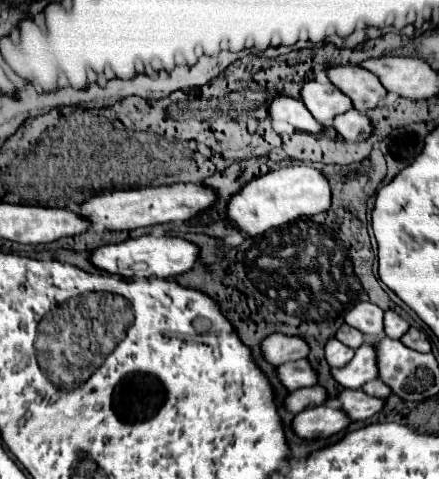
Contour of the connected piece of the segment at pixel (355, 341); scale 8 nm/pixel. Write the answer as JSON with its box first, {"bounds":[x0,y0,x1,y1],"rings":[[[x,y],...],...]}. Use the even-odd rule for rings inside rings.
{"bounds":[335,325,365,349],"rings":[[[341,325],[341,327],[337,329],[335,339],[341,341],[343,345],[351,347],[351,349],[357,349],[357,347],[361,347],[361,345],[365,343],[365,337],[361,335],[361,331],[355,331],[353,327],[347,327],[347,325]]]}

